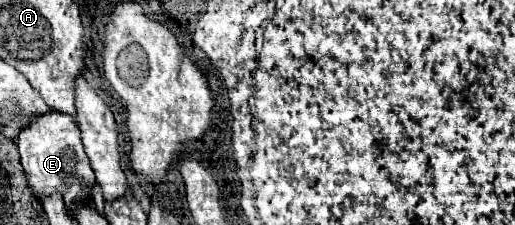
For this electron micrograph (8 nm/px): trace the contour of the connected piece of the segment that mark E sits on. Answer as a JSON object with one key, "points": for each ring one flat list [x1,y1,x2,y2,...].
{"points":[[49,110,45,114,39,114,37,118,31,118,31,122,19,132,17,146,29,188,35,196,53,194,55,190,59,190,63,192,67,208,73,202,81,202,87,198,87,194,73,194,73,192,91,192,95,174,83,150,79,138,79,126,69,114,59,110]]}

